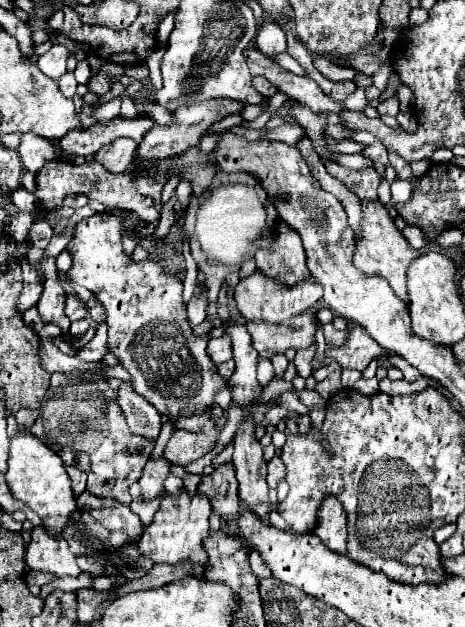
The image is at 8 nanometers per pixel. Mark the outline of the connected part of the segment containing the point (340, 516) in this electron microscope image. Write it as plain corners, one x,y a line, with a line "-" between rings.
327,497
323,501
317,531
313,533
317,533
321,541
325,541
325,547
333,549
335,553
345,553
345,541
347,541
345,511
341,509
341,503
335,501
335,497

